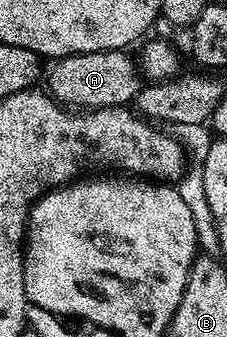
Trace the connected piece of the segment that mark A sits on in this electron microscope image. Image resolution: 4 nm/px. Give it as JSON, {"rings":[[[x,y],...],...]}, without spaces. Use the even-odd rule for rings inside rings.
{"rings":[[[102,50],[88,54],[70,54],[58,59],[46,75],[46,89],[56,102],[68,108],[100,110],[134,103],[141,89],[141,70],[127,50]]]}

